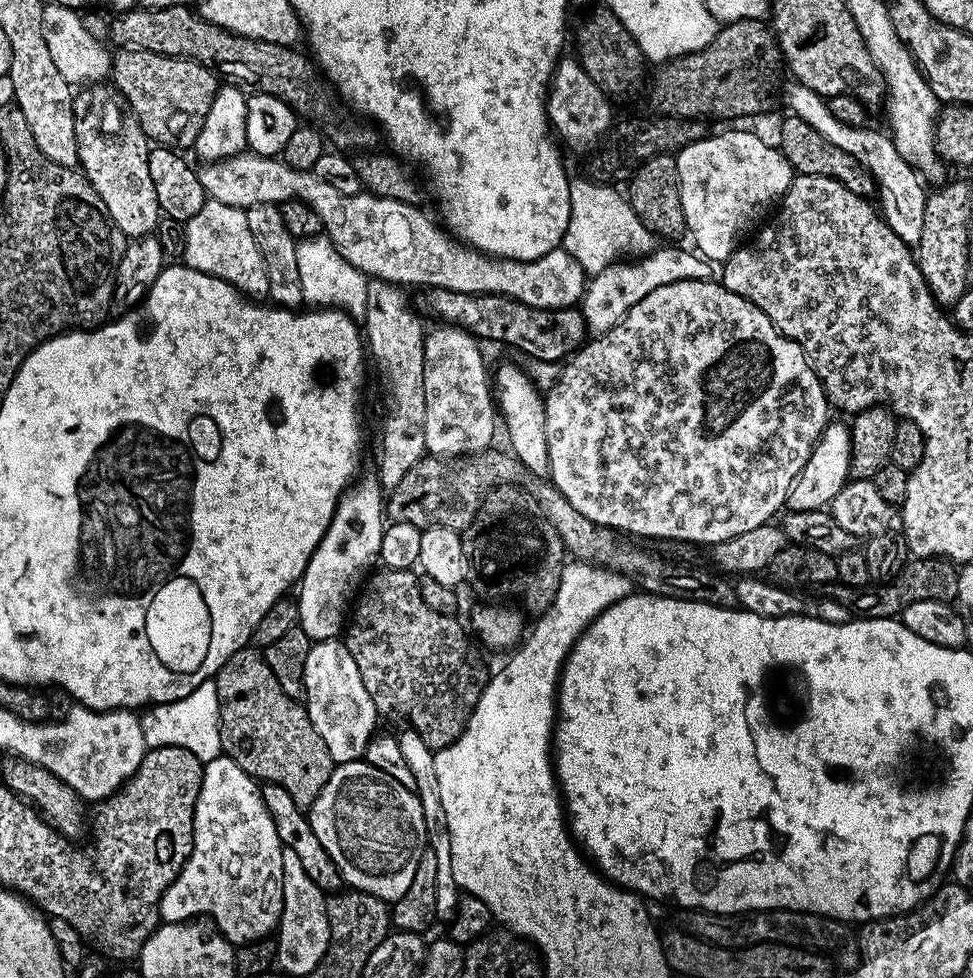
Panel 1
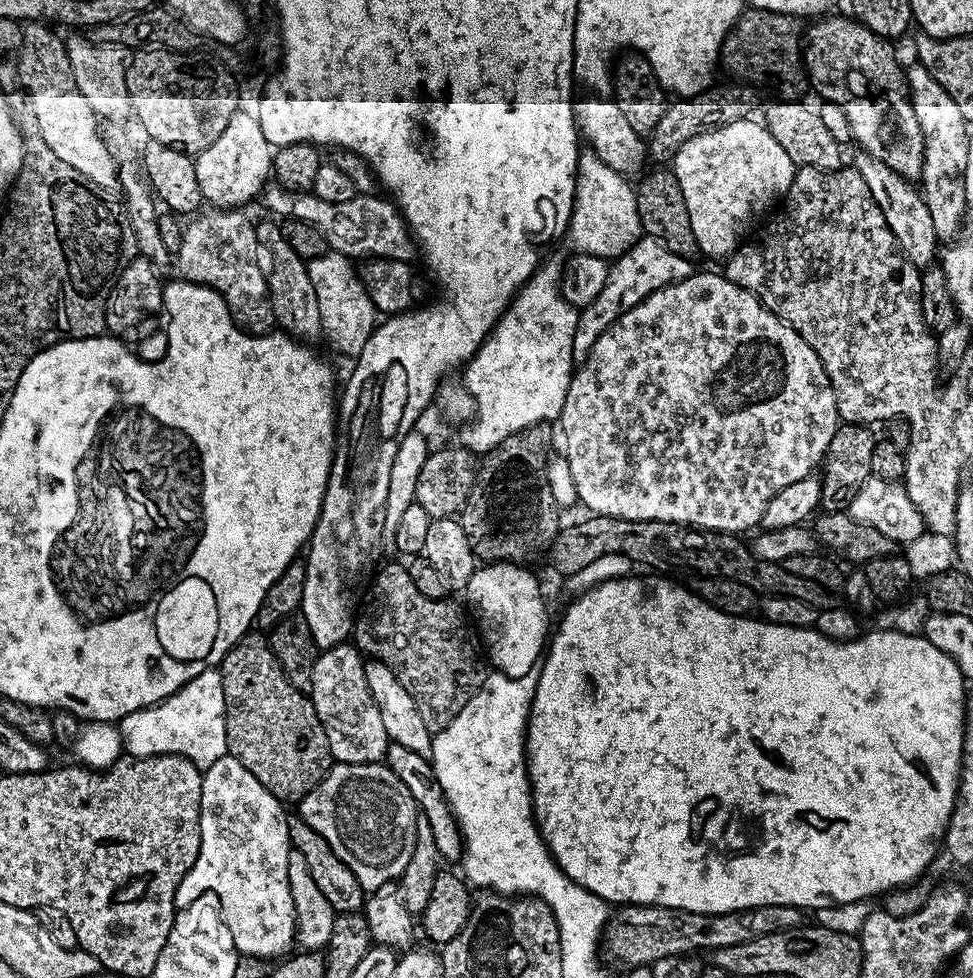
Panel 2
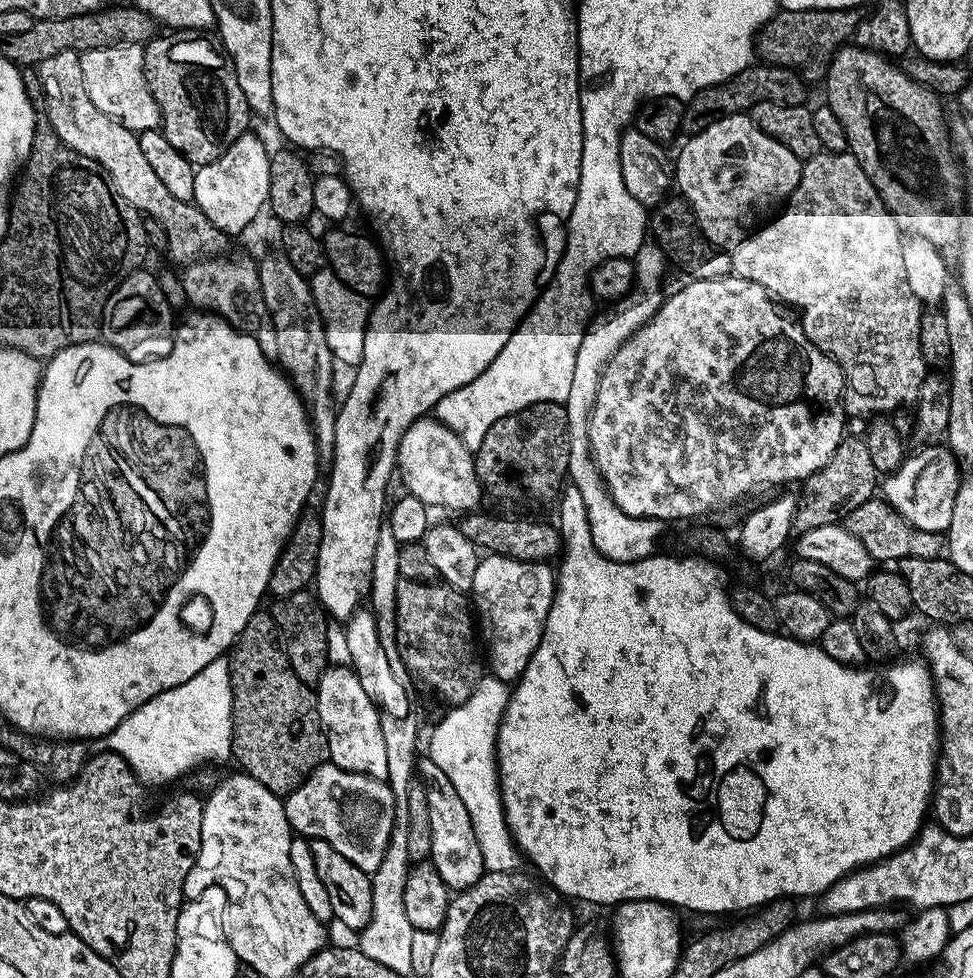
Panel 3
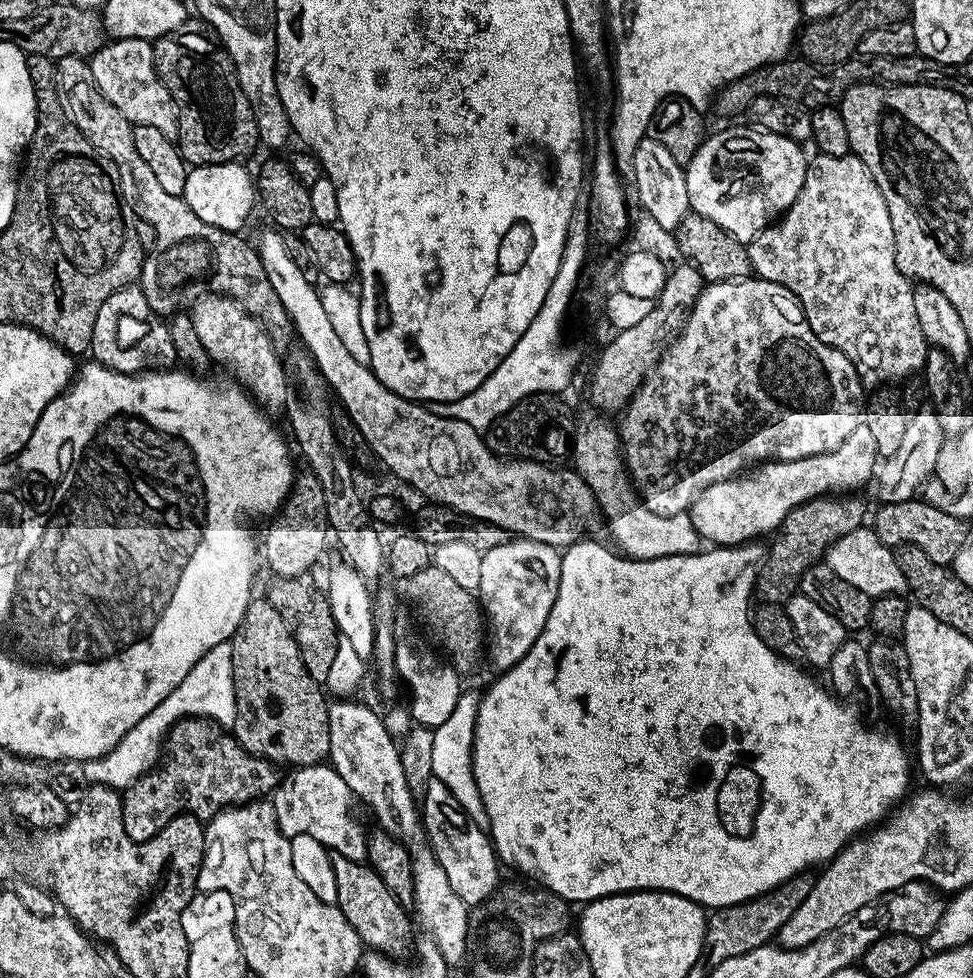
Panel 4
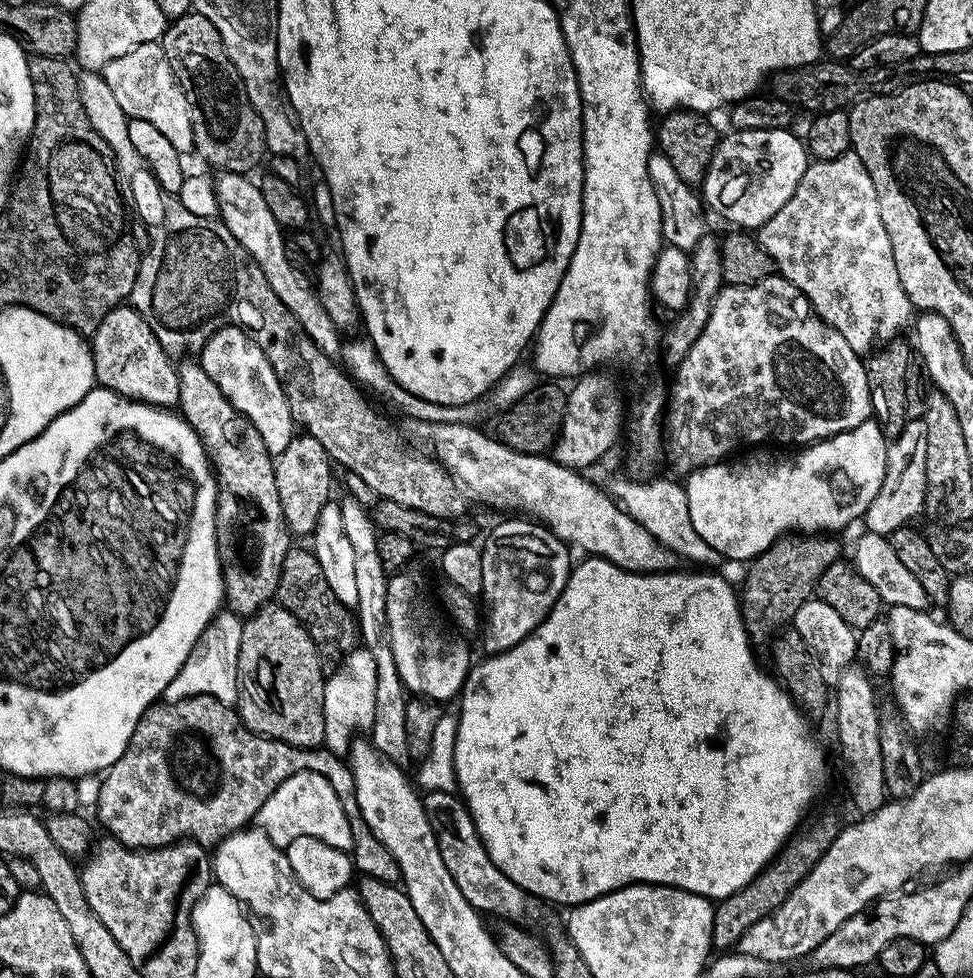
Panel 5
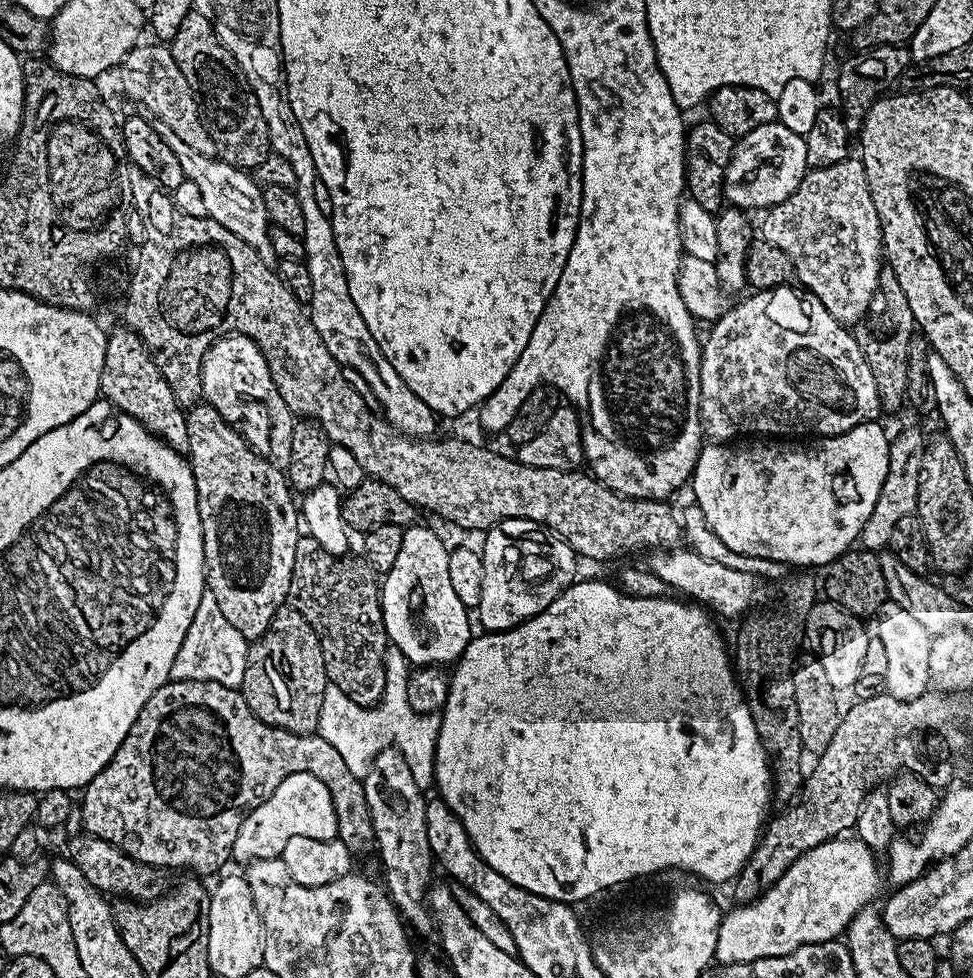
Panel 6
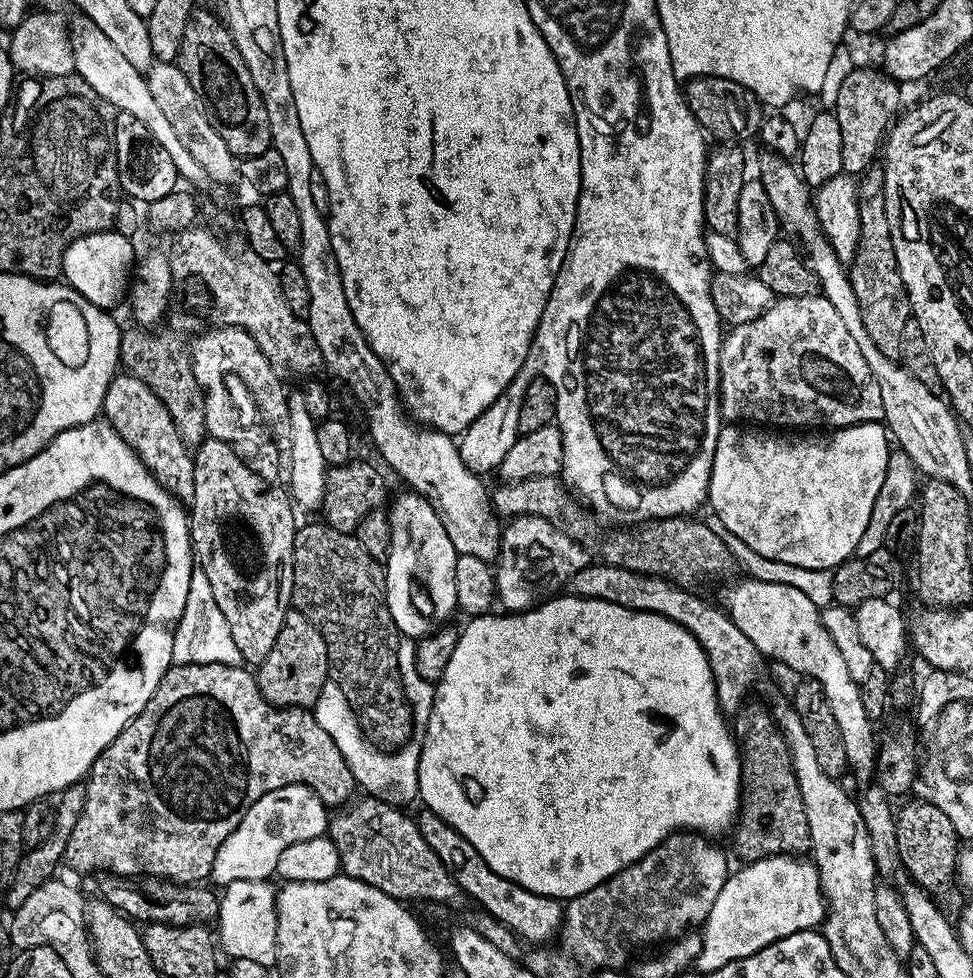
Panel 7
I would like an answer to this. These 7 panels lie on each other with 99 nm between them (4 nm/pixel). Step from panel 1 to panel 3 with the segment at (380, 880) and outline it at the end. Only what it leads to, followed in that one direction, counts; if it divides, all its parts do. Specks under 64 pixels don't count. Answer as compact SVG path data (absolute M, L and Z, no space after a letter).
M325 762L312 771L293 792L289 792L287 796L283 797L283 801L284 813L293 833L304 838L330 842L330 846L334 846L334 850L338 850L338 854L342 854L350 862L354 862L354 866L358 866L358 870L369 874L378 870L388 849L396 817L394 795L387 782L357 772L347 772L334 763Z

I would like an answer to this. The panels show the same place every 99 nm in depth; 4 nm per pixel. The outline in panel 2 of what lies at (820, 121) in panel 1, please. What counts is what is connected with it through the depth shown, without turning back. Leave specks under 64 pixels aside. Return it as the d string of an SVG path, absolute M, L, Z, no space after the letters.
M863 150L857 153L854 167L862 174L866 186L870 186L870 194L878 202L882 210L882 218L894 234L896 247L915 268L927 269L935 261L932 259L936 256L938 241L934 230L934 218L930 218L930 210L924 201L923 191L913 181L890 170L890 166L886 166L870 153Z

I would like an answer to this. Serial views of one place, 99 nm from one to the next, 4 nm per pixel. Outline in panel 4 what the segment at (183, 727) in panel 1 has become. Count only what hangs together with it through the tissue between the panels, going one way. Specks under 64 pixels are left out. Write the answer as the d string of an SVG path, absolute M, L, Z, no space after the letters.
M231 643L214 646L202 658L198 658L190 674L186 674L186 678L182 678L182 682L178 682L178 686L174 686L174 690L170 690L170 694L166 694L166 698L162 698L162 702L158 702L158 706L154 706L154 710L150 710L150 714L146 714L142 722L138 722L138 726L129 730L122 738L122 742L114 746L114 750L96 760L83 761L89 785L105 784L108 788L117 790L131 788L147 772L157 767L168 731L179 720L190 716L203 716L216 721L223 728L231 729L232 723L236 720Z

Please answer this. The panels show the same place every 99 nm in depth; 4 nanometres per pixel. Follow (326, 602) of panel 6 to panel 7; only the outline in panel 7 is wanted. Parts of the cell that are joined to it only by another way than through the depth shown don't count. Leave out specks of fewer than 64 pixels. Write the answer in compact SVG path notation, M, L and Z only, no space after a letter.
M323 522L301 523L294 534L292 555L292 603L322 634L328 651L328 670L331 683L346 694L346 702L352 708L355 723L373 745L395 750L411 741L412 705L404 693L398 666L398 650L401 637L396 624L390 618L388 602L384 598L384 570L381 561L370 558L357 542L355 535L334 530Z

